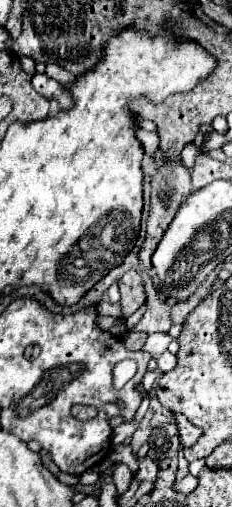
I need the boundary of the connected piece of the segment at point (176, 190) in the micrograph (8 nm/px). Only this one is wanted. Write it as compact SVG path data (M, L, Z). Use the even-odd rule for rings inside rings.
M156 156L156 162L158 162L158 174L152 178L152 204L148 216L148 230L146 240L138 254L140 266L144 270L152 270L150 256L154 254L154 248L158 246L166 228L176 216L182 200L192 192L190 172L182 164L178 166L162 164L160 156Z

